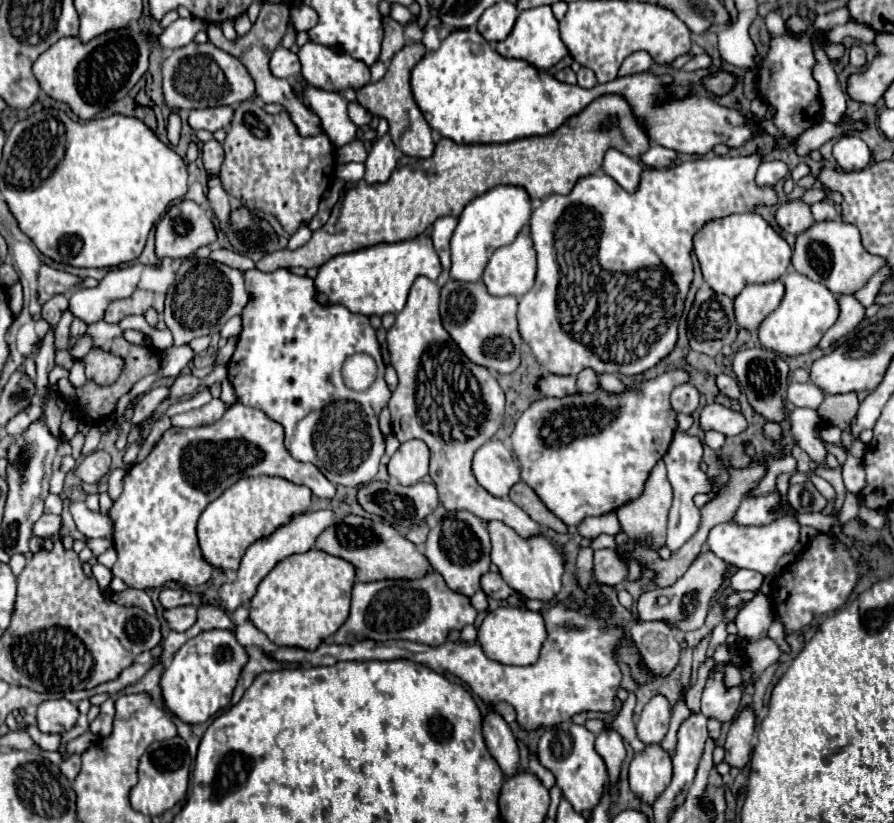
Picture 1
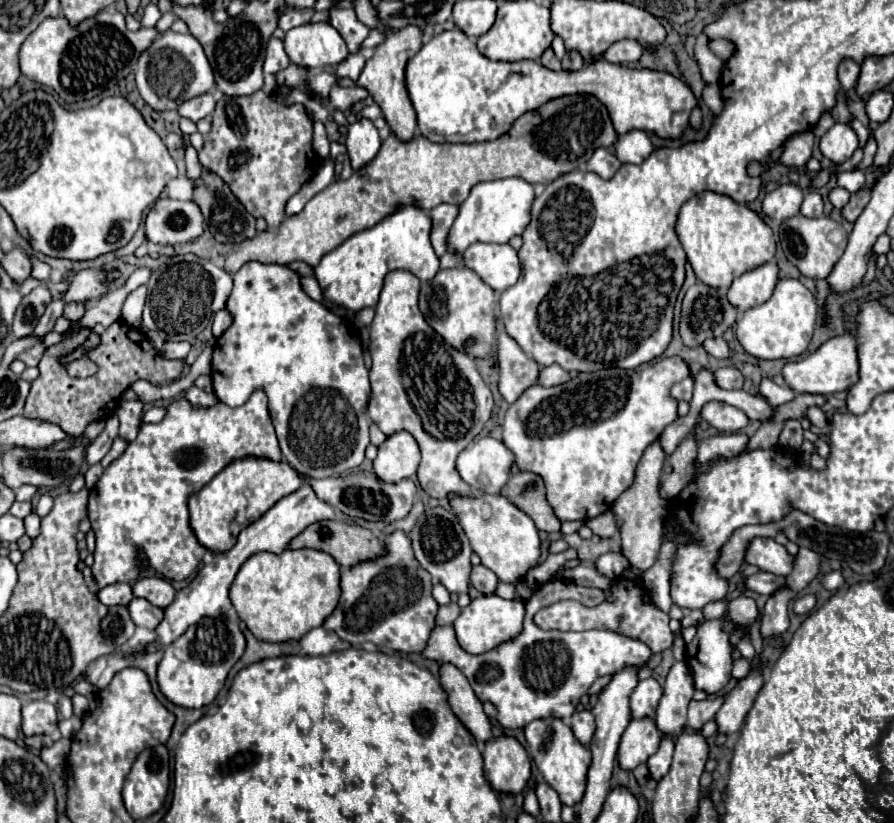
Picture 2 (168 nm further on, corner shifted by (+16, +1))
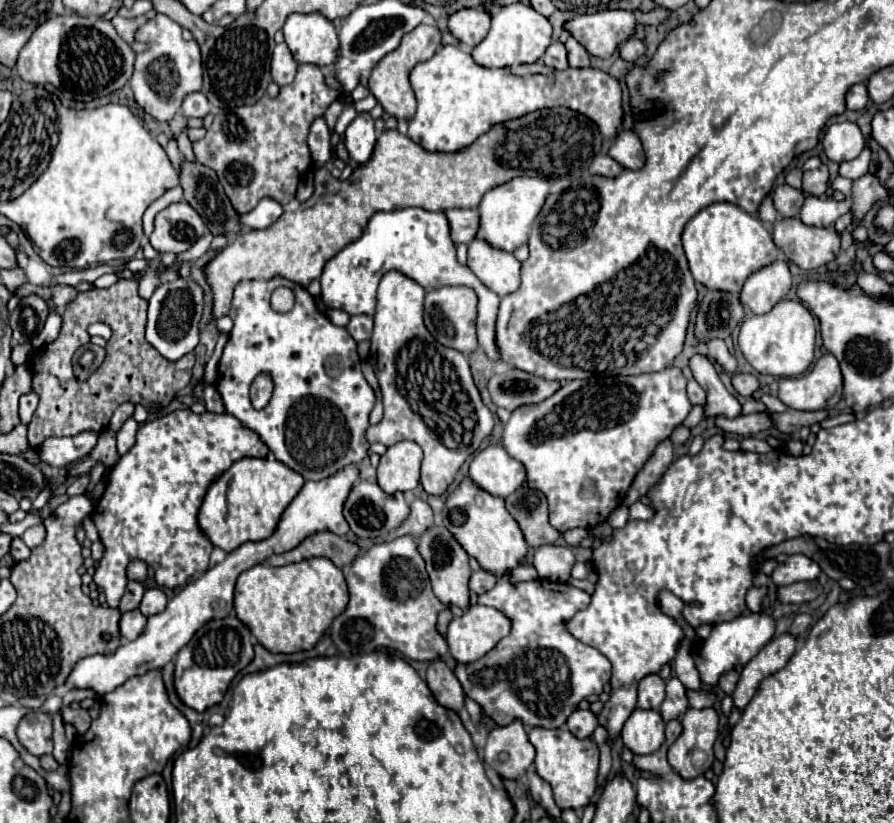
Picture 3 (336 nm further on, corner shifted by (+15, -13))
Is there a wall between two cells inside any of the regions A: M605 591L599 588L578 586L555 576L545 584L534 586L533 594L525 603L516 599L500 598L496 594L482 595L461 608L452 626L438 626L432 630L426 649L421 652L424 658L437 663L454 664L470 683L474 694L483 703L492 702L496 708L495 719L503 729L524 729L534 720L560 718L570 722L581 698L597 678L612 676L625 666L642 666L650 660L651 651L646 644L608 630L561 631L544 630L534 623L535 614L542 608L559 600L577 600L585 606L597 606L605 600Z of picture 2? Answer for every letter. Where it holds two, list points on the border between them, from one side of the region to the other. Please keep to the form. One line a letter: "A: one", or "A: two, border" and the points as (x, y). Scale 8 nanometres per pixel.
A: two, border (525, 603), (518, 633), (488, 651), (470, 653), (463, 649), (457, 643), (454, 628)

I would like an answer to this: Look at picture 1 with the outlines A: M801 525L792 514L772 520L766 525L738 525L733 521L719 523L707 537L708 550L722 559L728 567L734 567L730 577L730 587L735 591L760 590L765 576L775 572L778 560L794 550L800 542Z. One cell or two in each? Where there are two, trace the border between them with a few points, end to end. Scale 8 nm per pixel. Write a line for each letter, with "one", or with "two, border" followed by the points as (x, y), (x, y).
A: two, border (738, 569), (752, 569), (765, 575)

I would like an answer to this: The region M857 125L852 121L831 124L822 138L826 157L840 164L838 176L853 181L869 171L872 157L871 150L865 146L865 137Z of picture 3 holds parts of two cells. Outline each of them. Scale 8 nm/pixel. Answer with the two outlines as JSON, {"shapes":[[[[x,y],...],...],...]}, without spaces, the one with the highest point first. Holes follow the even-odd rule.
{"shapes":[[[[838,122],[826,128],[822,148],[829,160],[841,164],[855,160],[866,148],[866,140],[858,124]]],[[[866,147],[863,149],[861,154],[855,158],[855,160],[850,162],[841,162],[838,176],[844,176],[850,180],[857,180],[857,178],[866,174],[869,171],[869,163],[871,160],[871,150]]]]}

